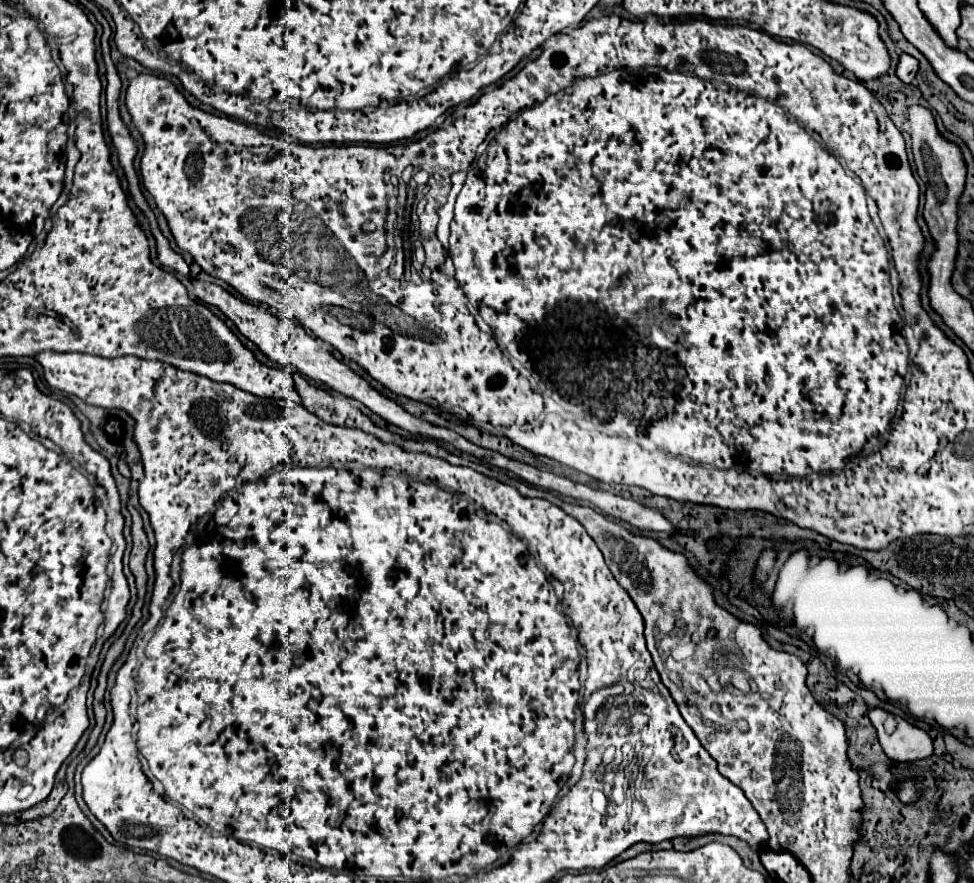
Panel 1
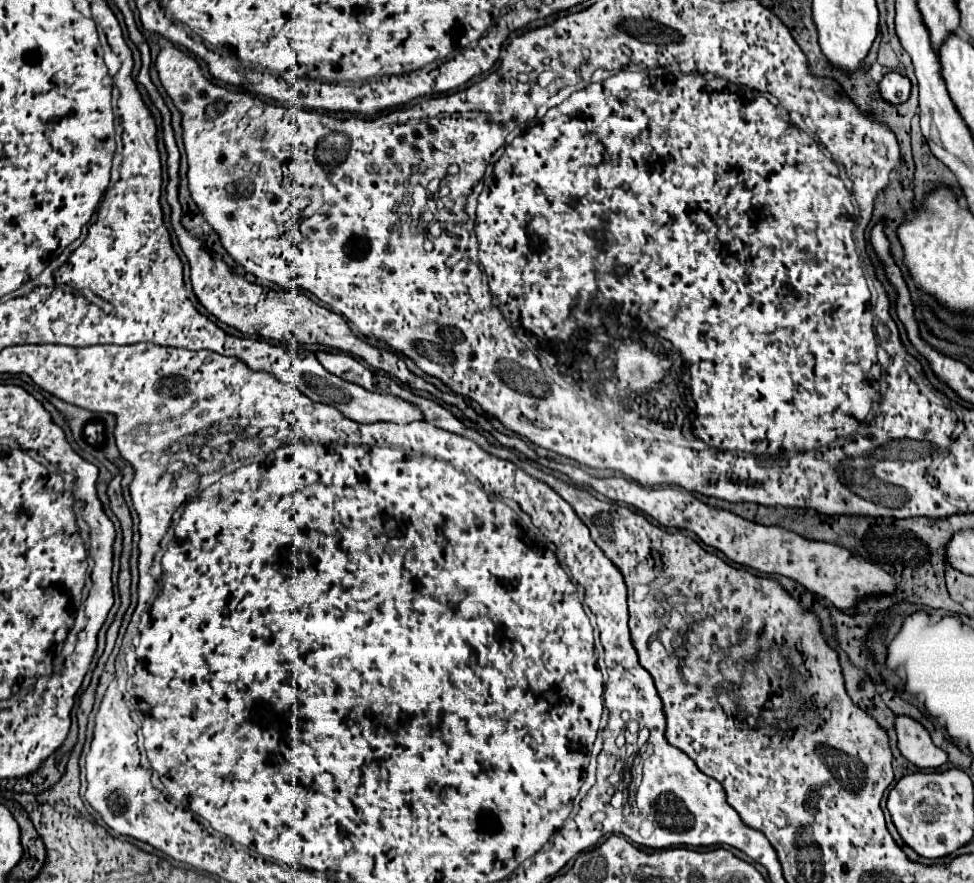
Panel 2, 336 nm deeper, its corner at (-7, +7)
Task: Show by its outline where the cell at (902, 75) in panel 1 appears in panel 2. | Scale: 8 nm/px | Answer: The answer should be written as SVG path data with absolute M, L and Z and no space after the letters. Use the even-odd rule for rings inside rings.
M887 72L883 76L883 80L879 82L881 98L891 106L907 102L909 90L911 90L911 82L905 76L901 76L899 72Z

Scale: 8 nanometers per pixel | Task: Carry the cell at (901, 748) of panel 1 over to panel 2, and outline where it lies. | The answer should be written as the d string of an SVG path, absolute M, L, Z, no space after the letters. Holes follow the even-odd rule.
M899 716L895 730L899 738L897 746L911 764L919 768L939 768L947 762L947 752L931 742L929 732L917 720Z

